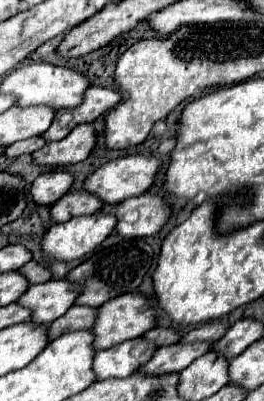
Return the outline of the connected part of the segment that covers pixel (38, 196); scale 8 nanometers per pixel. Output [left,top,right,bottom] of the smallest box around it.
[30,170,74,204]

